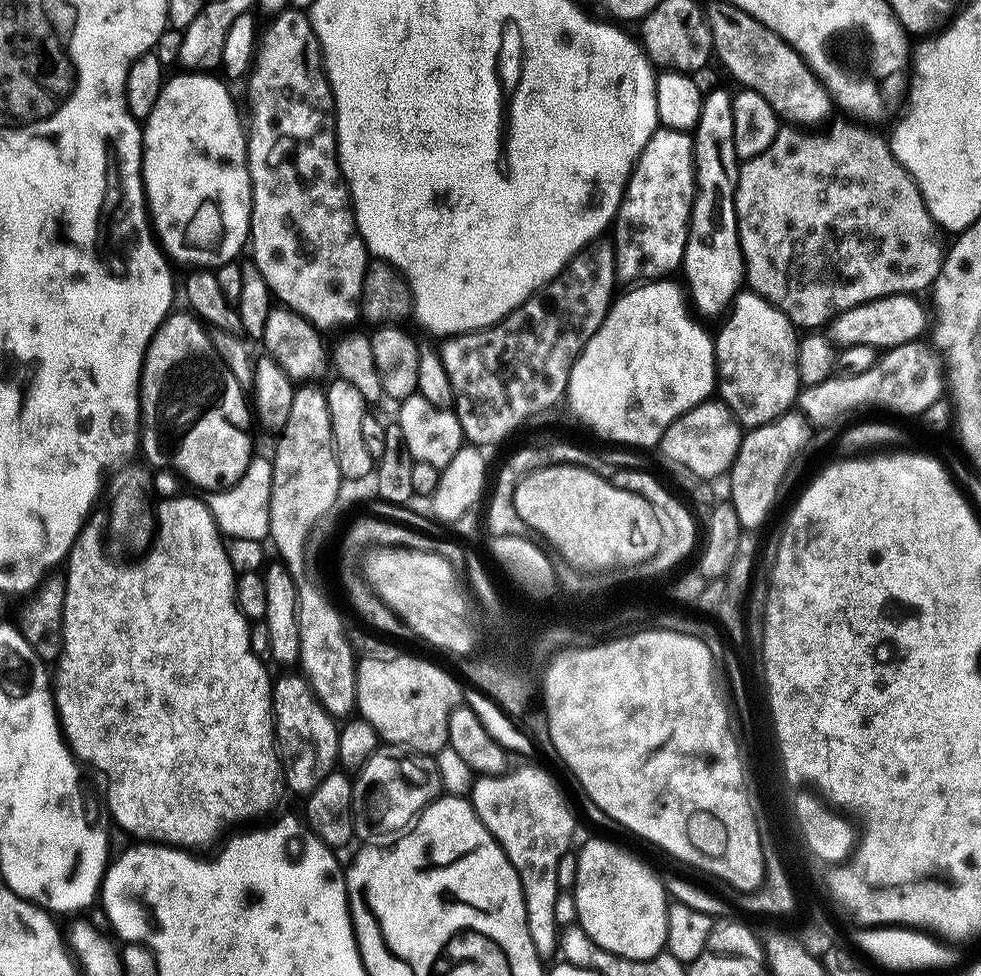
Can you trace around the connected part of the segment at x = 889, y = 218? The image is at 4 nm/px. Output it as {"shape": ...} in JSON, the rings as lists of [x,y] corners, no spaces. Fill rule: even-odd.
{"shape":[[[848,122],[852,124],[836,124],[832,128],[832,133],[829,136],[810,136],[809,131],[801,130],[796,126],[784,126],[779,129],[774,138],[774,142],[770,142],[770,146],[766,146],[766,150],[762,150],[762,154],[751,156],[750,159],[743,161],[739,166],[740,173],[737,171],[734,176],[734,199],[736,201],[736,233],[740,235],[740,252],[744,256],[744,275],[746,277],[746,284],[751,291],[756,292],[763,300],[770,302],[778,310],[782,310],[782,314],[786,314],[788,319],[792,321],[793,325],[800,330],[814,330],[818,324],[825,325],[831,316],[839,312],[843,308],[853,308],[858,304],[864,304],[867,300],[877,300],[883,296],[902,296],[905,294],[920,294],[920,291],[931,289],[936,282],[936,275],[940,273],[940,266],[942,263],[942,248],[934,238],[934,230],[936,231],[932,215],[928,213],[928,205],[924,203],[922,194],[918,190],[918,186],[913,182],[912,176],[905,171],[904,167],[896,161],[892,154],[892,150],[887,139],[884,140],[880,136],[876,136],[872,140],[872,152],[864,153],[868,148],[868,136],[863,132],[861,125],[856,122]]]}

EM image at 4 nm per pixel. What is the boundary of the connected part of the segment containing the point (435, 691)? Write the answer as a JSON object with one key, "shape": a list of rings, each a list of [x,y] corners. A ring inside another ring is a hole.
{"shape":[[[372,656],[369,660],[361,659],[356,665],[356,708],[359,715],[366,721],[370,722],[370,726],[374,726],[377,737],[381,741],[388,744],[399,744],[405,748],[410,748],[414,752],[423,752],[425,754],[435,754],[445,747],[448,743],[448,723],[450,722],[450,714],[454,709],[461,707],[462,704],[462,687],[444,668],[439,668],[436,664],[431,664],[428,660],[419,660],[416,656],[392,656],[389,660],[379,660],[378,657]]]}

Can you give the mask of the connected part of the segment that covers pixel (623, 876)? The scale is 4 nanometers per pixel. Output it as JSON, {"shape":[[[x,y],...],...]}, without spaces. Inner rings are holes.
{"shape":[[[588,840],[578,848],[578,874],[574,895],[576,898],[576,923],[590,939],[610,954],[631,960],[649,960],[665,951],[666,914],[670,896],[665,891],[665,881],[656,877],[642,861],[631,856],[624,848],[608,840]]]}

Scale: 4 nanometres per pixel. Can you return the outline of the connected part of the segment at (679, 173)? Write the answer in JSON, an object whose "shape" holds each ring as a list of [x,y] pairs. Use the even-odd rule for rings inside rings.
{"shape":[[[657,127],[656,133],[648,139],[645,146],[639,152],[635,163],[631,168],[631,172],[627,176],[627,184],[623,188],[623,196],[620,199],[620,205],[616,210],[616,219],[610,225],[610,243],[612,245],[612,253],[615,256],[615,279],[632,280],[628,282],[651,282],[661,278],[671,277],[672,271],[677,271],[684,257],[684,246],[688,241],[688,218],[691,215],[691,200],[694,195],[694,165],[692,162],[692,137],[687,132],[679,132],[673,128]]]}

